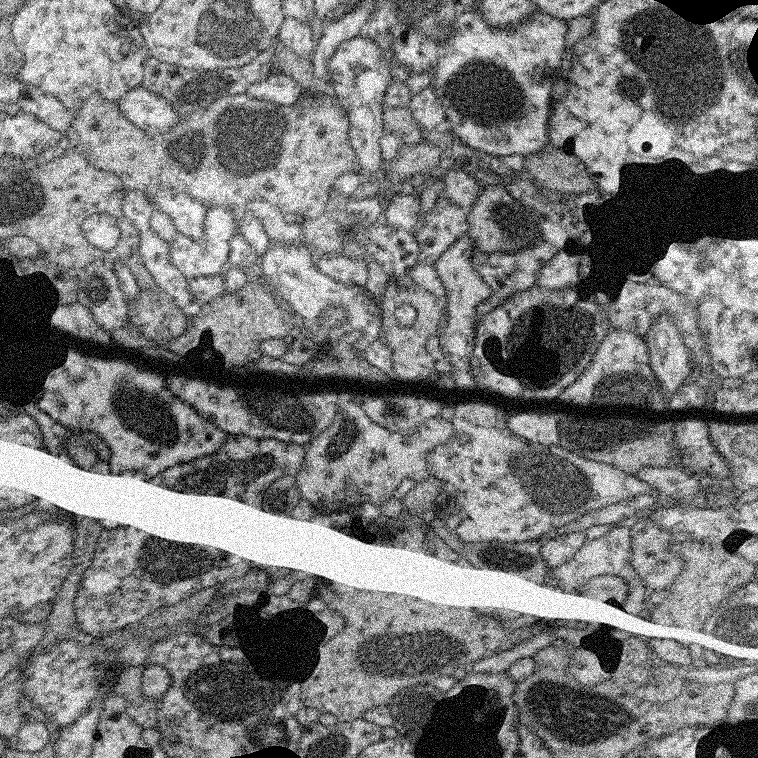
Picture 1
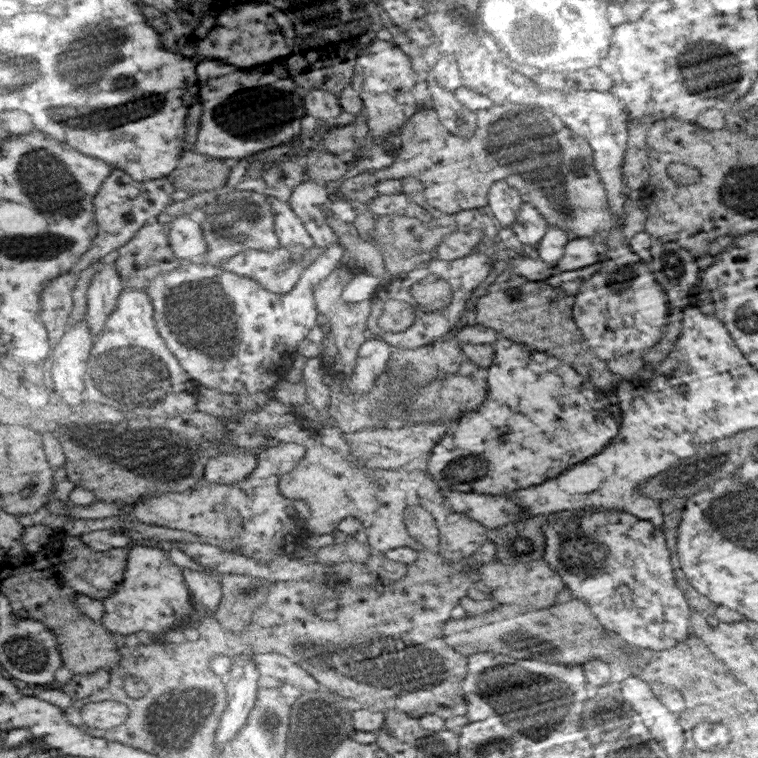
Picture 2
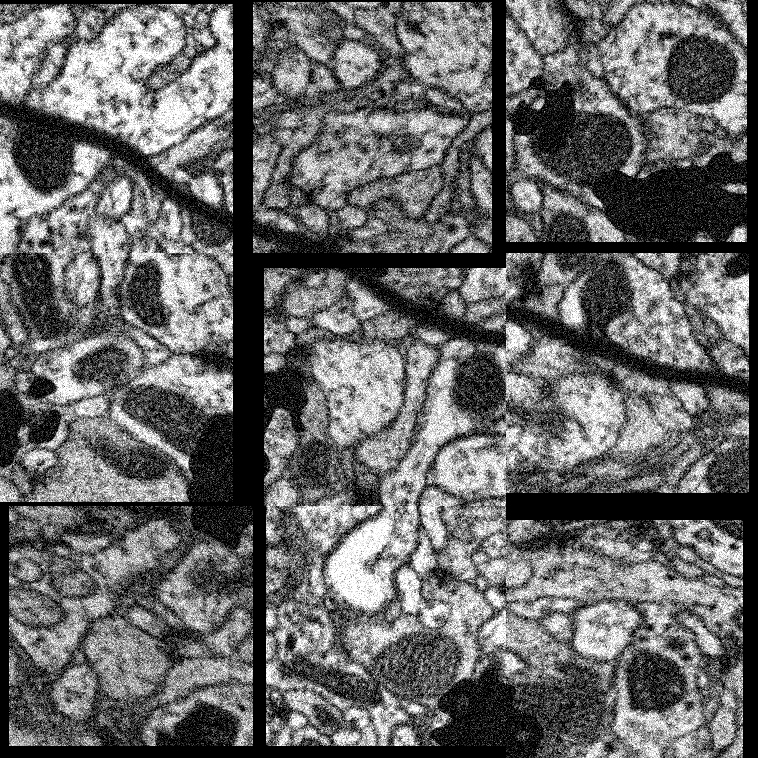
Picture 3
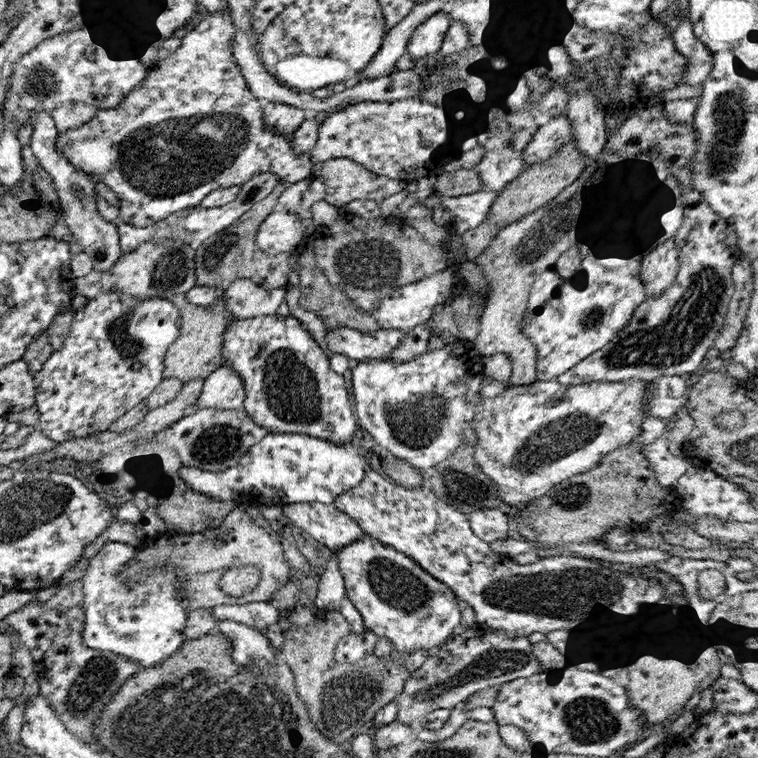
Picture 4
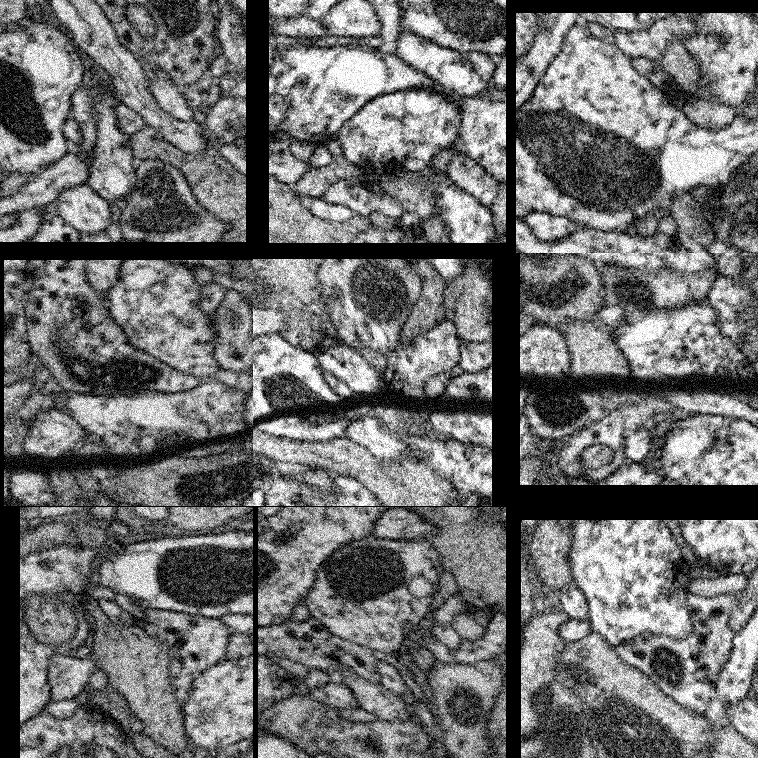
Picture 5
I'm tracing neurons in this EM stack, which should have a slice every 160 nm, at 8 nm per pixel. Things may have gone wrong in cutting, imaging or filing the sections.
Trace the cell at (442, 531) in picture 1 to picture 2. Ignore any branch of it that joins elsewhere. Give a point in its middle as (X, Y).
(241, 594)

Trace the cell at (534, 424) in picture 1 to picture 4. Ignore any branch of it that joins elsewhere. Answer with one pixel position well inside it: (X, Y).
(492, 526)

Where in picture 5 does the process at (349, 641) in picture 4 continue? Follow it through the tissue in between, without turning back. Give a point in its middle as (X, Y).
(493, 645)

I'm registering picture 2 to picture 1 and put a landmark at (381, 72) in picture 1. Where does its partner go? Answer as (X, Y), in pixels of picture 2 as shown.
(370, 86)

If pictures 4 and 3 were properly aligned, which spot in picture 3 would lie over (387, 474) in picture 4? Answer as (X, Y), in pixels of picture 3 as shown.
(383, 463)

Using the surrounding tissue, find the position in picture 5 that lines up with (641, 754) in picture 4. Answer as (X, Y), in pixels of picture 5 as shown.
(159, 757)

